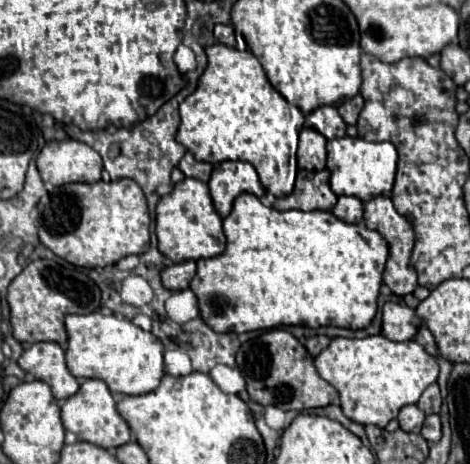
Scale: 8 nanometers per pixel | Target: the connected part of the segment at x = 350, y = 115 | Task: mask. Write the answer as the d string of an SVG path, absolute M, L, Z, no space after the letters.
M356 95L356 97L348 99L348 101L344 101L344 103L338 107L338 113L342 115L342 119L344 119L348 125L356 125L356 119L358 119L362 107L364 107L364 101L362 101L360 95Z

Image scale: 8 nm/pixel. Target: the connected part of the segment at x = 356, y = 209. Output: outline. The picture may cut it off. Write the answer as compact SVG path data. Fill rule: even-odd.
M346 195L338 197L338 203L332 209L332 213L346 223L360 223L362 211L364 211L362 201L358 197L346 197Z

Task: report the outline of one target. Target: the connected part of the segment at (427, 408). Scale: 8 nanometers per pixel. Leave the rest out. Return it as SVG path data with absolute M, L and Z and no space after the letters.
M432 383L420 397L420 401L416 403L420 411L424 411L426 415L432 415L432 413L440 413L440 405L442 405L442 399L440 399L440 389L436 383Z

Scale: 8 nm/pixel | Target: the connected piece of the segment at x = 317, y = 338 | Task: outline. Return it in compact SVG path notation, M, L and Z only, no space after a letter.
M314 335L314 337L310 337L310 339L306 341L306 349L308 349L308 353L310 353L312 357L316 357L322 349L328 347L328 343L330 343L330 337L326 337L326 335Z

